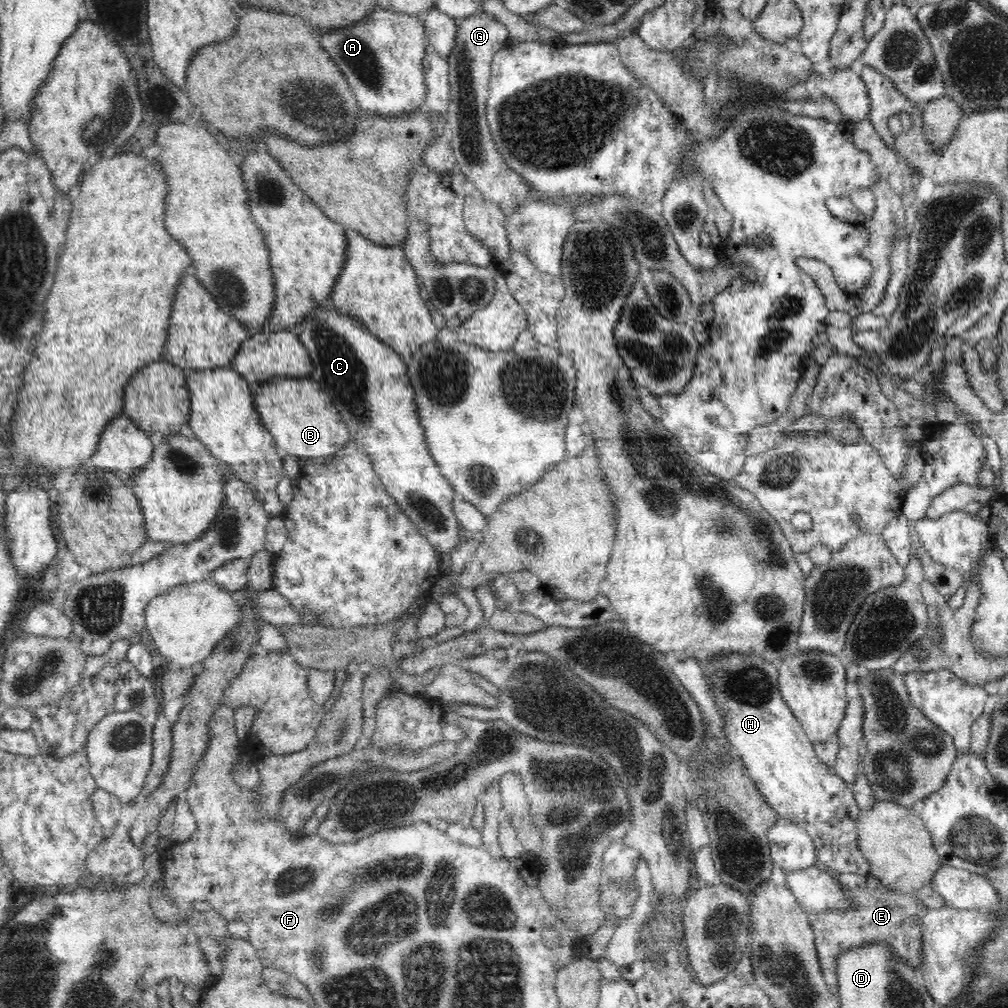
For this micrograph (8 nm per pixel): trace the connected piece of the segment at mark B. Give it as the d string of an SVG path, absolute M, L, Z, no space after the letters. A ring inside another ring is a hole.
M276 376L268 382L262 382L260 386L254 386L253 401L255 409L260 415L261 423L269 430L277 446L277 453L284 457L287 454L296 456L299 460L305 459L313 464L323 464L332 460L336 451L342 450L351 439L349 428L342 420L340 413L332 404L332 399L320 385L311 378L282 378Z

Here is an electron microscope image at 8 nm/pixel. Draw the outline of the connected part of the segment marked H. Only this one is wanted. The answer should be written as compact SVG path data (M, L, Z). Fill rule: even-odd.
M726 653L698 662L719 714L725 714L724 733L743 761L747 775L778 816L802 826L815 844L817 866L852 874L866 874L870 865L857 846L855 829L861 808L848 784L820 763L795 714L779 689L779 668L752 653Z

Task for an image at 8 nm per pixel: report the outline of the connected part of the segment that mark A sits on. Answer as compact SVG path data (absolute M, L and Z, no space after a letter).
M378 6L363 19L347 27L338 27L337 30L319 33L318 37L322 48L329 54L330 60L338 65L341 74L350 85L351 91L357 98L359 108L376 115L394 116L425 108L425 82L423 60L426 56L425 28L422 18L404 13L395 13Z

